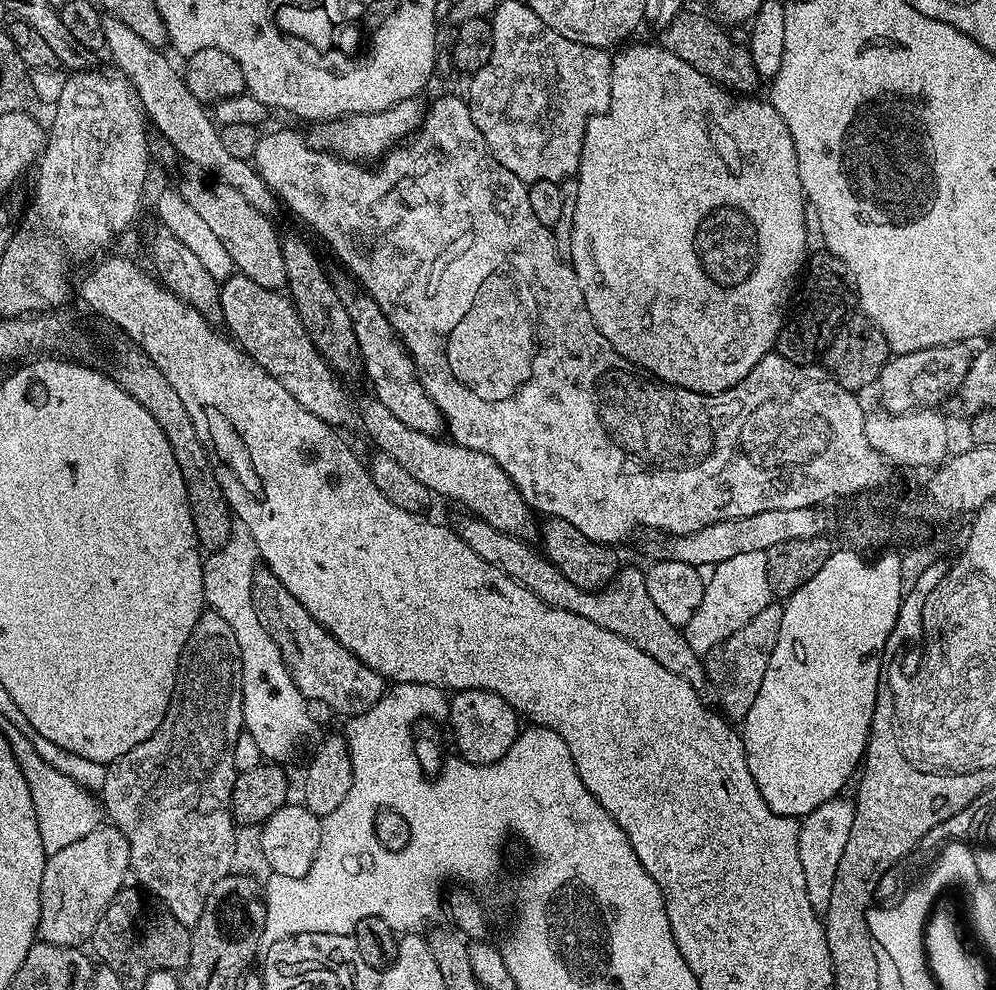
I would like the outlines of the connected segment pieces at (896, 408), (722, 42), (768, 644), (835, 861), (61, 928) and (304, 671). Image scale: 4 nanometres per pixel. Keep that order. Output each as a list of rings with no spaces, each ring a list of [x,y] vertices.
[[[957,342],[893,355],[882,366],[878,381],[880,400],[888,411],[885,413],[912,414],[921,408],[940,406],[947,396],[955,397],[972,365],[973,353],[968,348],[967,343]]]
[[[685,10],[670,21],[662,30],[662,46],[666,50],[670,50],[674,54],[678,54],[678,58],[682,58],[682,62],[690,62],[690,66],[694,66],[694,70],[698,70],[706,78],[710,78],[715,84],[720,85],[722,88],[728,89],[733,94],[752,94],[759,84],[762,84],[762,77],[758,70],[755,69],[754,59],[751,58],[751,52],[748,49],[747,43],[735,40],[732,36],[727,36],[722,29],[721,25],[715,19],[711,20],[708,16],[703,16],[700,12],[691,12]]]
[[[773,602],[766,606],[761,613],[756,614],[754,618],[746,622],[742,629],[736,630],[730,638],[726,639],[719,645],[719,647],[714,648],[711,652],[707,653],[704,660],[705,665],[705,677],[708,681],[708,686],[711,686],[716,700],[719,705],[717,707],[723,712],[725,717],[729,719],[742,720],[746,713],[750,710],[750,706],[760,690],[762,684],[763,675],[766,672],[766,666],[770,660],[770,654],[774,650],[774,643],[778,638],[778,630],[781,629],[782,624],[782,614],[784,613],[784,608],[781,603]]]
[[[857,786],[851,787],[848,799],[846,796],[839,796],[827,800],[799,821],[798,856],[801,859],[808,892],[827,894],[833,889],[834,881],[838,876],[838,865],[848,843],[850,831],[852,826],[856,826],[854,815],[858,814],[860,794],[862,791]]]
[[[111,822],[101,823],[99,828],[86,834],[86,838],[74,842],[71,846],[66,846],[66,850],[58,850],[58,854],[48,856],[45,862],[45,873],[42,874],[44,899],[41,900],[40,915],[44,917],[44,930],[38,934],[39,939],[45,944],[53,941],[72,943],[86,936],[89,928],[92,928],[92,924],[95,923],[100,909],[104,908],[104,905],[125,887],[124,879],[129,879],[131,867],[130,846],[122,830],[118,830]]]
[[[260,570],[253,578],[252,606],[258,622],[265,627],[266,634],[278,646],[282,662],[289,671],[294,686],[308,702],[316,700],[341,712],[344,718],[370,710],[386,693],[385,677],[358,659],[353,652],[346,650],[333,638],[316,619],[307,612],[267,570]]]

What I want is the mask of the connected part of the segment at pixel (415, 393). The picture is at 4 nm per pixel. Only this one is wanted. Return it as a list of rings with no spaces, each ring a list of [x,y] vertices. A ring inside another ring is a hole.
[[[362,292],[352,298],[350,296],[346,303],[351,314],[360,366],[372,384],[371,391],[376,400],[382,402],[394,418],[401,419],[406,426],[413,427],[420,433],[439,435],[446,426],[444,416],[433,399],[426,394],[412,357],[408,355],[392,324],[382,314],[381,308],[371,296]]]

